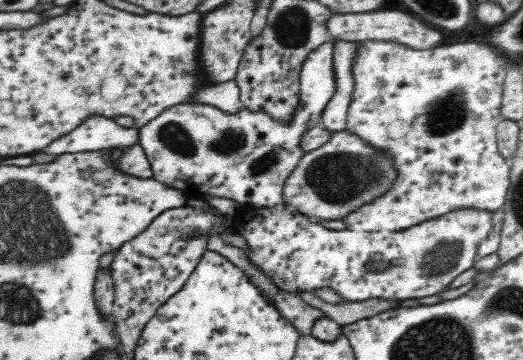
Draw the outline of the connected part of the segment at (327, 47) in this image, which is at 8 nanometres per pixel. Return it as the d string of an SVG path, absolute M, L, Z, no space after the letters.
M331 42L323 43L313 49L304 58L299 71L299 99L306 106L307 115L311 123L320 124L320 113L329 97L333 94L335 83L332 71L332 46Z

